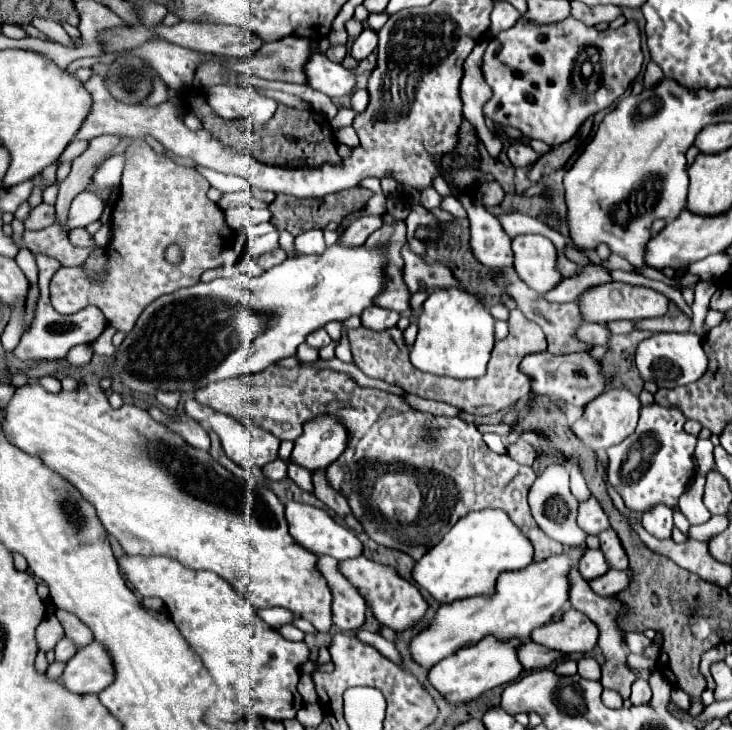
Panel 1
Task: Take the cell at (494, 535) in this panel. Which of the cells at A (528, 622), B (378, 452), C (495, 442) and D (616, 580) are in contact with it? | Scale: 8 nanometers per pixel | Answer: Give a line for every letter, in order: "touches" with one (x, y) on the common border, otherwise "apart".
A: touches (494, 587)
B: touches (483, 509)
C: apart
D: apart

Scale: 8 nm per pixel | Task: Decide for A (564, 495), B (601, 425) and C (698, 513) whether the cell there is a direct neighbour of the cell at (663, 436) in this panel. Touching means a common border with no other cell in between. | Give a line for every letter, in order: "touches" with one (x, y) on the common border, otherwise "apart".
A: apart
B: touches (630, 434)
C: touches (685, 489)

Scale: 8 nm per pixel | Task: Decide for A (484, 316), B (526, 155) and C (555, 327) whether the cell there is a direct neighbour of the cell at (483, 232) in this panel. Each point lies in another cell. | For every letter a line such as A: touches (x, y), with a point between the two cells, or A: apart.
A: apart
B: apart
C: touches (505, 268)

